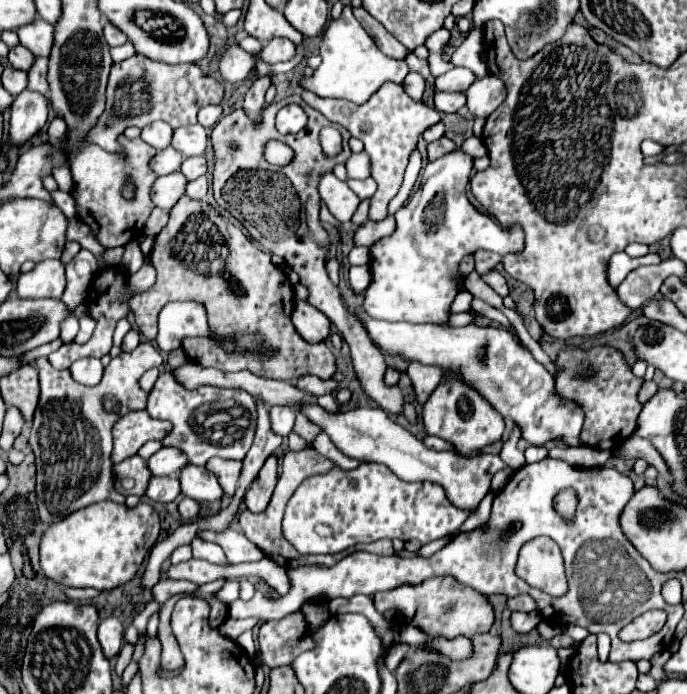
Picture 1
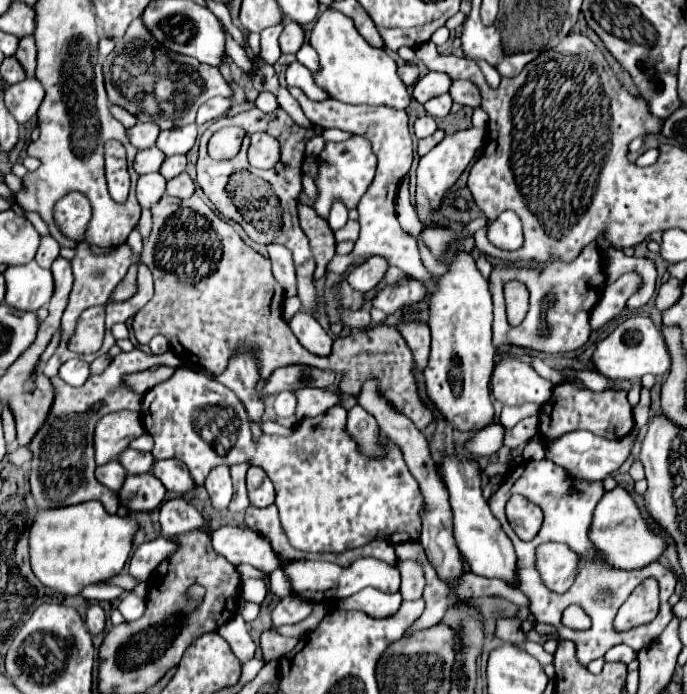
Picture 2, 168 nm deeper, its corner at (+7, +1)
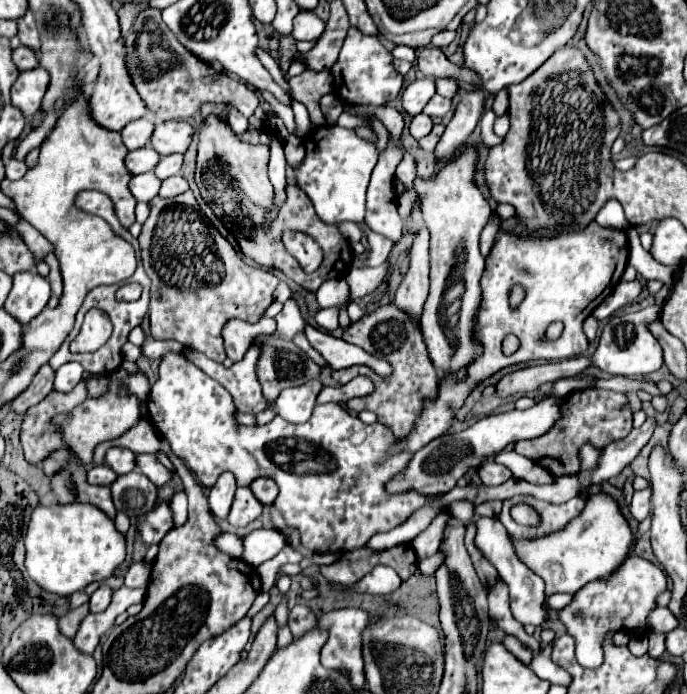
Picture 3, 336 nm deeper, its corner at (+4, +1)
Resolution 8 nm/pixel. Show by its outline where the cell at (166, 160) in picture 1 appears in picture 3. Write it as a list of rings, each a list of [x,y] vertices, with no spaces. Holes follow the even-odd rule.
[[[143,146],[139,150],[133,150],[127,154],[125,158],[125,166],[131,174],[143,174],[143,172],[151,172],[155,168],[155,164],[159,162],[159,154],[151,148],[151,146]]]

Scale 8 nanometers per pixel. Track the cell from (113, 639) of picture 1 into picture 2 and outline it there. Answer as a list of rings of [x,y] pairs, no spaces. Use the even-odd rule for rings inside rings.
[[[90,606],[88,608],[88,612],[86,612],[86,626],[88,626],[88,632],[92,636],[96,636],[96,634],[100,634],[104,630],[106,614],[104,614],[104,610],[100,606]]]

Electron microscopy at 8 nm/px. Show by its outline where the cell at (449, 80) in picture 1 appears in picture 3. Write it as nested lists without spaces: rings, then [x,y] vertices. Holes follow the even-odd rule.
[[[433,78],[413,80],[413,82],[405,88],[405,92],[403,92],[403,96],[401,96],[403,110],[405,110],[409,116],[419,114],[433,94],[435,94],[435,80],[433,80]]]

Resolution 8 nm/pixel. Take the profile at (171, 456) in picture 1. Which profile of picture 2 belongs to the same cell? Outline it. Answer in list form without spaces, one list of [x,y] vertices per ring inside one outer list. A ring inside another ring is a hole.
[[[128,448],[126,452],[120,454],[120,464],[124,464],[128,474],[144,474],[144,472],[152,472],[156,458],[150,452],[138,452]]]

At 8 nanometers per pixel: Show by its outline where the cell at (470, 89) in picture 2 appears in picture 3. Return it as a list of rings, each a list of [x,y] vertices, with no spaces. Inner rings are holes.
[[[451,78],[435,80],[435,90],[437,90],[437,94],[441,94],[445,98],[453,98],[455,92],[457,92],[457,82],[451,80]]]

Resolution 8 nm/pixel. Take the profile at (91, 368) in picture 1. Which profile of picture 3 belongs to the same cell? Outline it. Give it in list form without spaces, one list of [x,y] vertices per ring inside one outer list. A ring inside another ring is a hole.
[[[67,362],[55,372],[55,390],[57,392],[71,392],[75,384],[83,378],[83,368],[77,362]]]

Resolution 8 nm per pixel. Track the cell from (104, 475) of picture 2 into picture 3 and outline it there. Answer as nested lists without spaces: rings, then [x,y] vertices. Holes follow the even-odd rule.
[[[105,464],[87,472],[87,482],[97,484],[97,486],[109,486],[115,478],[117,478],[115,472],[111,472],[111,468],[107,468]]]

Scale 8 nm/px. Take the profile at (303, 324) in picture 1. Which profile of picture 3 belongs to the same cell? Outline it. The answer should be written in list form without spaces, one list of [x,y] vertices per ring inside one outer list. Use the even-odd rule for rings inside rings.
[[[307,326],[305,336],[309,338],[311,346],[321,352],[321,356],[329,362],[329,366],[333,370],[361,364],[361,366],[369,366],[379,376],[391,376],[391,372],[393,372],[393,368],[391,368],[391,364],[387,360],[375,358],[369,352],[365,352],[363,348],[359,348],[355,344],[349,344],[349,342],[345,342],[341,338],[335,338],[331,334],[327,334],[327,332],[321,332],[321,330],[313,328],[313,326]]]

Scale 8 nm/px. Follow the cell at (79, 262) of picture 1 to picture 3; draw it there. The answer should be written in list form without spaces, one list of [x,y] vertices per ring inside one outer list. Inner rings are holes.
[[[45,364],[45,366],[37,372],[37,376],[33,378],[31,386],[29,386],[15,402],[11,402],[11,410],[19,412],[19,414],[25,414],[27,408],[31,408],[33,404],[41,402],[41,400],[53,390],[53,374],[55,374],[55,372],[51,370],[51,366]]]

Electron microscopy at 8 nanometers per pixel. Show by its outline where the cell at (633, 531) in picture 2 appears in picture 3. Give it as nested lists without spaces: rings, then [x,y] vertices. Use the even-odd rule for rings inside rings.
[[[595,494],[587,500],[583,512],[567,522],[561,530],[533,540],[511,538],[511,542],[519,560],[543,578],[545,592],[547,596],[551,596],[557,592],[575,594],[587,582],[593,582],[613,572],[627,556],[631,538],[633,532],[629,530],[629,524],[623,518],[617,502],[607,494]]]

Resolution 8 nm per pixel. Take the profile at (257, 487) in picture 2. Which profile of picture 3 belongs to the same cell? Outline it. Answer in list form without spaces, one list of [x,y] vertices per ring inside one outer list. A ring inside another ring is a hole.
[[[257,478],[257,480],[253,480],[251,492],[253,492],[265,506],[271,506],[271,504],[275,502],[275,496],[277,496],[277,488],[275,488],[275,482],[273,482],[271,478]]]

